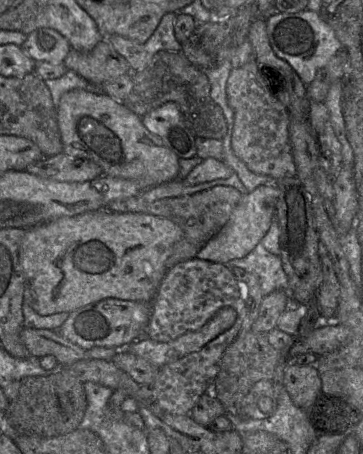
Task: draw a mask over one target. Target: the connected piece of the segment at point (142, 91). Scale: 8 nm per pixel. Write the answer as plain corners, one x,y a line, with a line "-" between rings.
159,51
143,70
130,74
133,88
121,102
132,112
142,117
165,103
174,102
196,137
222,139
226,135
227,121
221,107
210,96
210,83
207,76
181,51

